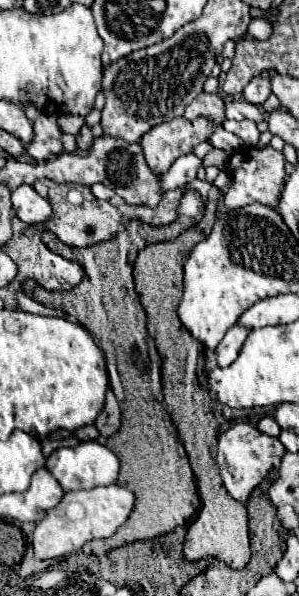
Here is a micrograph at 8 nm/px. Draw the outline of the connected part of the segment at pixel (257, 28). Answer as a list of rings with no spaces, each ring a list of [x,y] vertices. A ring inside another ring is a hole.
[[[253,20],[251,24],[249,24],[249,36],[253,36],[253,38],[257,38],[257,40],[267,40],[269,36],[271,36],[271,32],[273,32],[273,28],[271,28],[271,24],[269,22],[265,22],[265,20]]]

